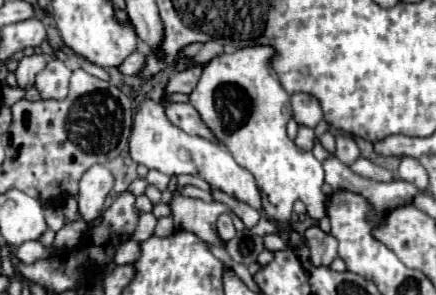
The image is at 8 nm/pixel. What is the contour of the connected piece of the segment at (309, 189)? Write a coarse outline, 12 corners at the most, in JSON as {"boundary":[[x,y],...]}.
{"boundary":[[273,48],[205,64],[203,124],[253,174],[297,252],[295,200],[323,218],[321,162],[285,134]]}

